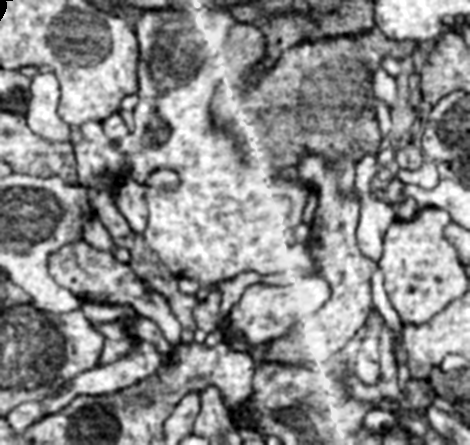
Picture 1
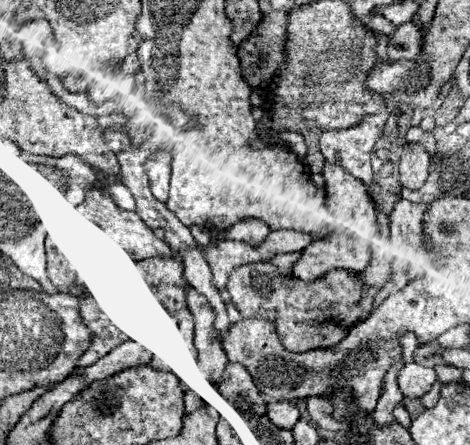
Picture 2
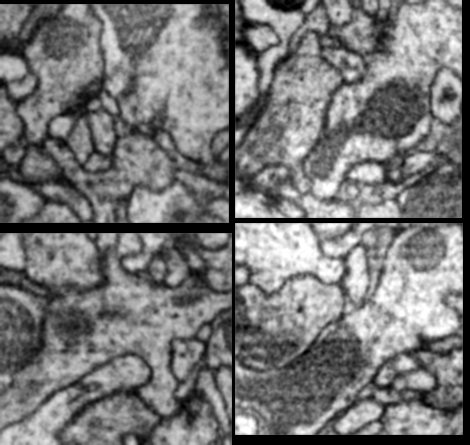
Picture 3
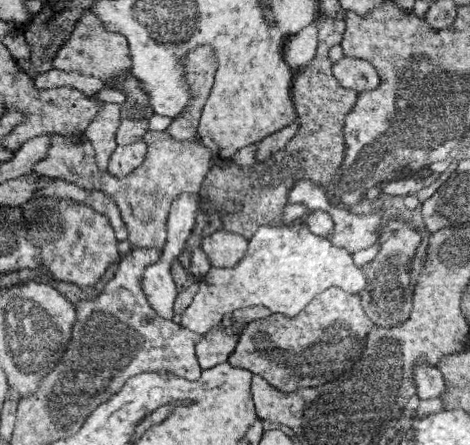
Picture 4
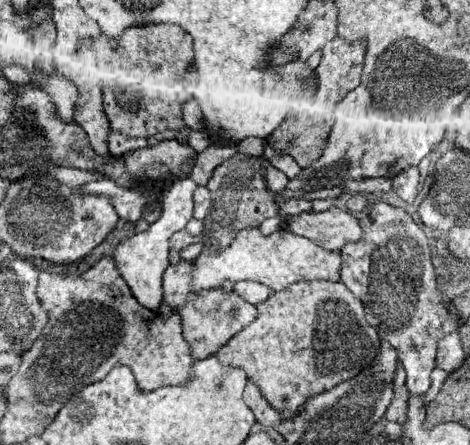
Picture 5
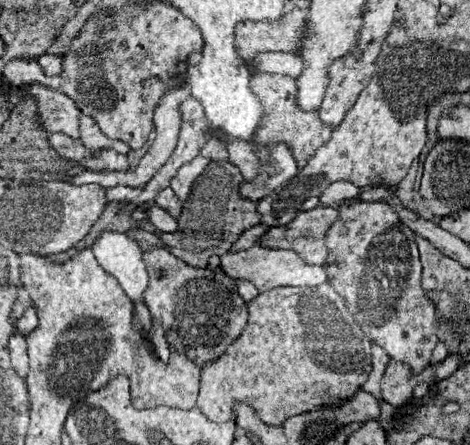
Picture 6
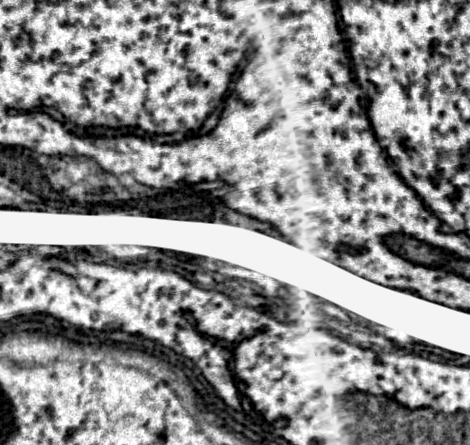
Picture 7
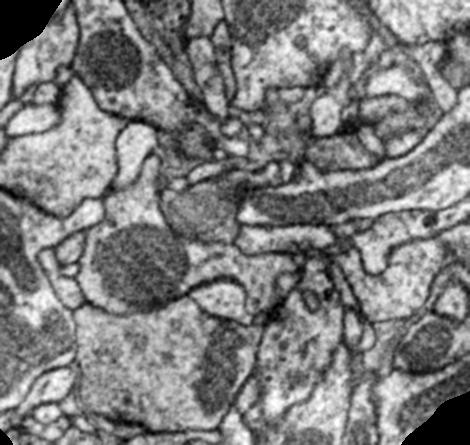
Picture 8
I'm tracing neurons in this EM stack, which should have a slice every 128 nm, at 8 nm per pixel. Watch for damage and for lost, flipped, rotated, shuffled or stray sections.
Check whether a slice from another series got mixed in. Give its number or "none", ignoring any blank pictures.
7

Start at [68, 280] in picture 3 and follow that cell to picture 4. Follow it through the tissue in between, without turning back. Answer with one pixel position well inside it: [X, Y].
[74, 243]

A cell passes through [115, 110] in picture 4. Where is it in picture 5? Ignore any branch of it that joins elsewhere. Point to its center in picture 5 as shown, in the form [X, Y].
[90, 115]

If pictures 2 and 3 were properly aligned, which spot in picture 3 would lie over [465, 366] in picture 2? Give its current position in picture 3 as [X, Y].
[418, 388]

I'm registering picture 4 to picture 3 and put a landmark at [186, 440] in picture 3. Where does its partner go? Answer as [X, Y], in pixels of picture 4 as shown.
[210, 434]

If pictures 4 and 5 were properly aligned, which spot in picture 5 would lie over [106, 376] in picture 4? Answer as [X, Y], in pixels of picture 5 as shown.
[87, 364]

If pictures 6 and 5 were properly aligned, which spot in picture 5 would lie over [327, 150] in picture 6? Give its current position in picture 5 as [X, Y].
[330, 147]

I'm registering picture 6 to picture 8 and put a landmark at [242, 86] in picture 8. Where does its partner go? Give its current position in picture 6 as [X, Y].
[131, 135]

